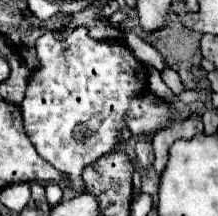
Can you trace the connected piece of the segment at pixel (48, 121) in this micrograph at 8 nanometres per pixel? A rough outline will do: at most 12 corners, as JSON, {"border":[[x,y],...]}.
{"border":[[84,26],[36,40],[20,104],[38,154],[82,192],[120,150],[148,70]]}

